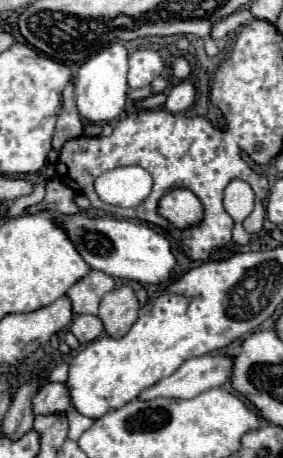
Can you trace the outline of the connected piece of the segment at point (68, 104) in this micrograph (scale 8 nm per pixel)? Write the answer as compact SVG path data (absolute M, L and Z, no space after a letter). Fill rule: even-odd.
M69 83L63 91L63 111L57 119L55 127L55 137L53 137L53 149L61 149L65 141L81 137L83 135L83 123L75 105L75 95L73 95L73 83Z

